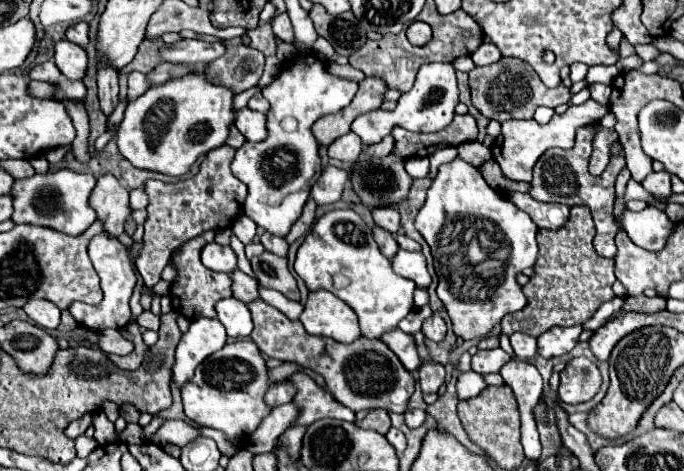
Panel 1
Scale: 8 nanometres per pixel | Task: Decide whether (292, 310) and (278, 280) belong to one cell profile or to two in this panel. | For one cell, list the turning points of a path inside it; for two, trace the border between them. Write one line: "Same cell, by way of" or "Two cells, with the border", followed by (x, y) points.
Two cells, with the border (259, 284), (262, 285), (264, 288), (281, 292), (284, 296), (286, 296), (286, 298), (289, 298), (290, 300), (300, 301)

